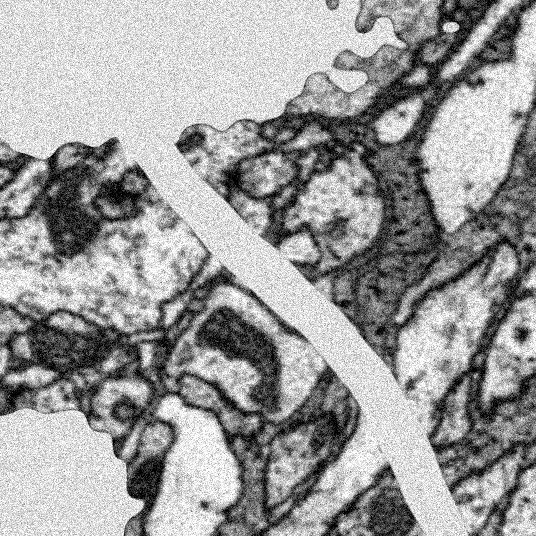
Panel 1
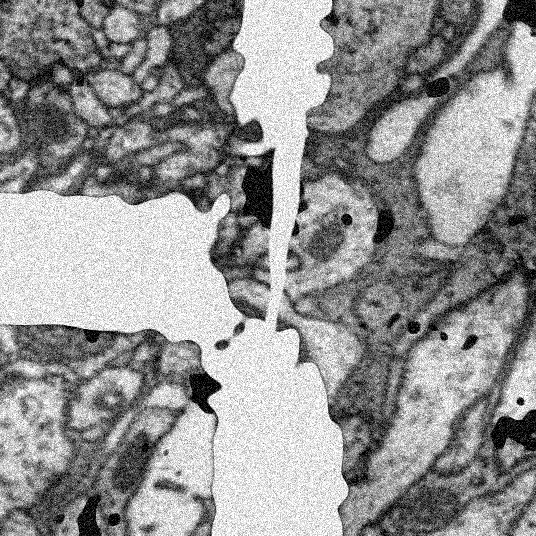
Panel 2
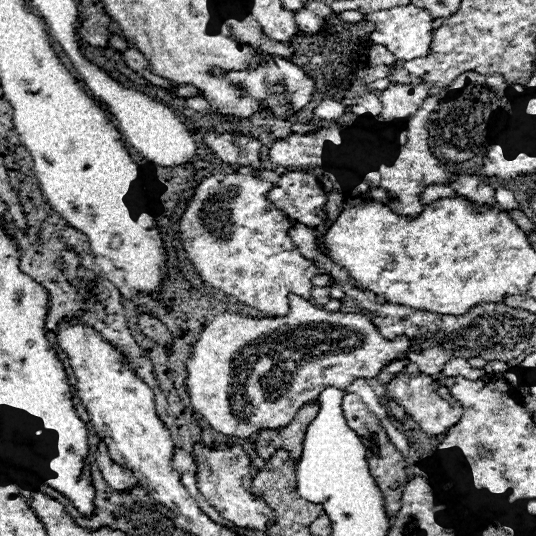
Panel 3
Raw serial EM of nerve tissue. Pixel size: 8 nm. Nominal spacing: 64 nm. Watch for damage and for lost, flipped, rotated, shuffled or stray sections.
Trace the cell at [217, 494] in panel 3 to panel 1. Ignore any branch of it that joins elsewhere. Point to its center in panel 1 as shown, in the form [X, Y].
[292, 458]

